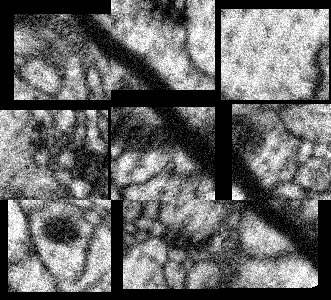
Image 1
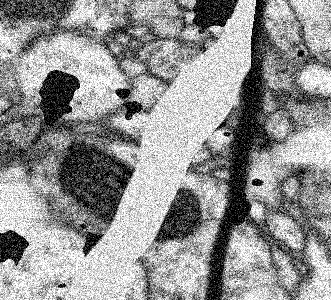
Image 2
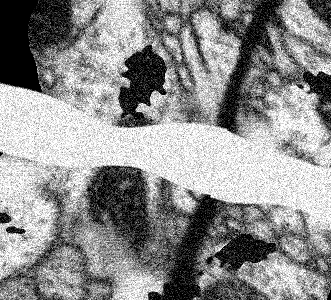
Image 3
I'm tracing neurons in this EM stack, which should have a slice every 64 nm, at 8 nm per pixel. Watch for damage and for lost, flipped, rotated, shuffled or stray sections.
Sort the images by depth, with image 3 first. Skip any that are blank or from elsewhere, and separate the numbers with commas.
3, 2, 1

